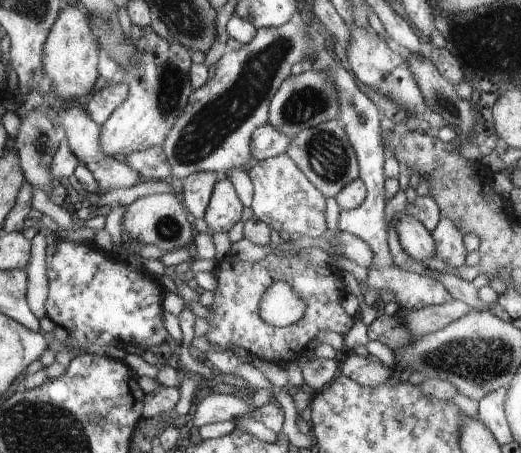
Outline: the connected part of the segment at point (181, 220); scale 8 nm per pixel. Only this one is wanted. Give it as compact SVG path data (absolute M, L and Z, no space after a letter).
M174 192L140 197L127 206L123 215L123 232L137 244L153 244L163 253L176 251L183 246L191 248L193 226L187 220L187 212L181 197Z

